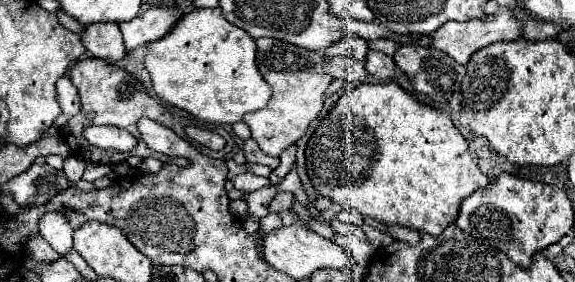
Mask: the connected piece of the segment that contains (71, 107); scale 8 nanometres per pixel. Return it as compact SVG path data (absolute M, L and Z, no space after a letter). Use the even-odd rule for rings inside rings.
M62 76L56 82L56 90L58 90L58 98L60 98L58 102L60 102L61 114L54 122L54 126L60 129L60 126L64 126L72 116L76 116L80 112L80 100L78 100L78 92L68 76Z

